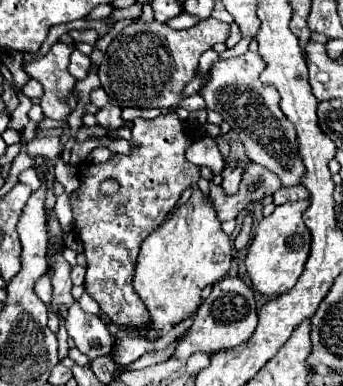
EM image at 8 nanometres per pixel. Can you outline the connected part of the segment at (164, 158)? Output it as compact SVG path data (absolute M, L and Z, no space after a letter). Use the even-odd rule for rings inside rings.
M177 114L157 116L155 120L143 120L135 118L131 128L131 154L115 154L113 160L107 160L103 164L85 164L79 170L79 188L71 194L71 210L73 210L73 228L79 228L79 240L83 242L85 256L87 256L87 276L85 276L85 292L91 294L93 300L101 306L101 310L119 326L135 326L139 328L143 320L147 320L147 312L143 312L143 302L139 296L135 296L135 290L131 286L131 276L135 274L135 256L139 254L141 242L149 236L153 228L163 224L173 210L173 206L179 202L183 190L191 188L193 182L201 178L201 168L191 164L185 158L187 148L191 146L191 138L187 136L183 122L177 118ZM105 178L115 178L121 184L121 190L111 196L103 198L99 194L99 184Z

